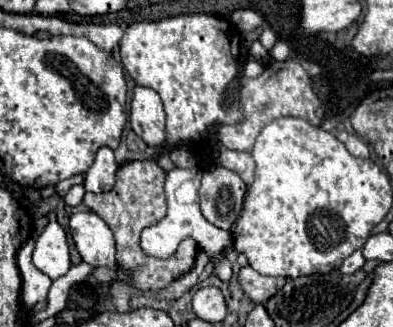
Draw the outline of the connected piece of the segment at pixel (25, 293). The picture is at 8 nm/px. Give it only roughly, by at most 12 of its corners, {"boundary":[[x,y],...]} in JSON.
{"boundary":[[29,242],[17,258],[21,300],[27,308],[47,300],[53,280],[31,262]]}

